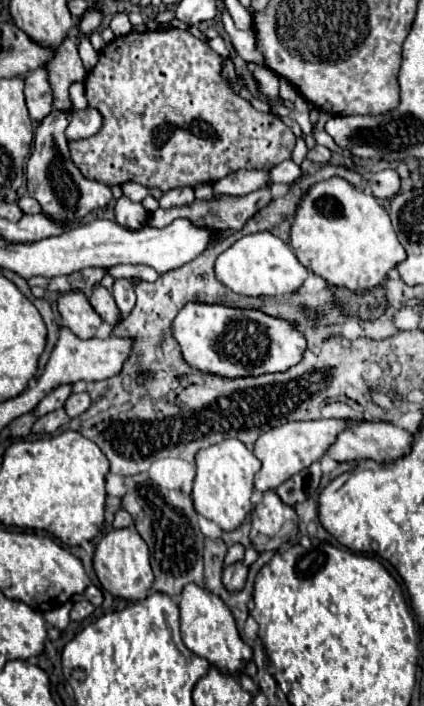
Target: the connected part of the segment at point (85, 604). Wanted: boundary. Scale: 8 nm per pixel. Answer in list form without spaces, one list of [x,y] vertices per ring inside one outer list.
[[[75,601],[73,609],[71,609],[71,619],[73,619],[73,621],[81,621],[81,619],[85,619],[87,615],[91,615],[93,609],[95,609],[95,607],[93,607],[89,601]]]

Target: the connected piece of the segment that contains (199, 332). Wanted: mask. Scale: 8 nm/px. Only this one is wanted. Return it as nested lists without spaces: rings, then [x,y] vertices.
[[[187,303],[173,321],[173,337],[177,337],[183,357],[199,371],[215,371],[215,375],[263,375],[285,371],[299,363],[305,351],[303,335],[283,319],[269,317],[253,309],[235,309],[223,305]]]

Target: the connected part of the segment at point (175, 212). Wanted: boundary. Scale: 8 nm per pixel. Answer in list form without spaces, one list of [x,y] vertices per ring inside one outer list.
[[[263,187],[263,189],[257,189],[257,191],[253,191],[253,193],[249,193],[249,195],[243,195],[243,197],[239,197],[239,199],[231,199],[231,197],[213,197],[211,201],[195,201],[193,205],[189,205],[189,207],[173,207],[173,209],[157,209],[157,211],[153,211],[151,215],[149,215],[149,221],[147,221],[147,225],[151,225],[151,227],[167,227],[167,223],[171,223],[173,219],[177,219],[177,217],[187,217],[187,219],[191,219],[193,223],[203,223],[205,227],[209,227],[209,229],[213,229],[215,233],[219,233],[221,237],[227,237],[227,235],[231,235],[233,231],[239,231],[245,223],[247,223],[247,219],[251,219],[257,211],[261,211],[263,207],[267,207],[269,205],[269,201],[271,201],[271,193],[269,193],[269,189],[267,187]]]

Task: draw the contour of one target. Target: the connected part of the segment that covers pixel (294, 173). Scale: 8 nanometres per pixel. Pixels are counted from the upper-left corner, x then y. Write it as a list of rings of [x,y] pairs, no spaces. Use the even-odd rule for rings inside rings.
[[[287,159],[287,161],[279,163],[277,167],[273,167],[269,171],[269,185],[273,185],[273,183],[287,183],[287,185],[291,185],[297,177],[301,177],[301,167],[295,165],[291,159]]]

